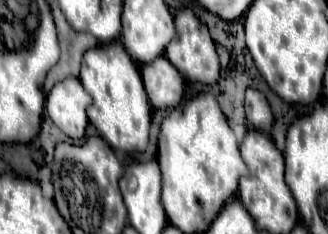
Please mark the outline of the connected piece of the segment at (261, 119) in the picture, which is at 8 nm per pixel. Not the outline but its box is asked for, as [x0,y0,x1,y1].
[244,87,272,132]

